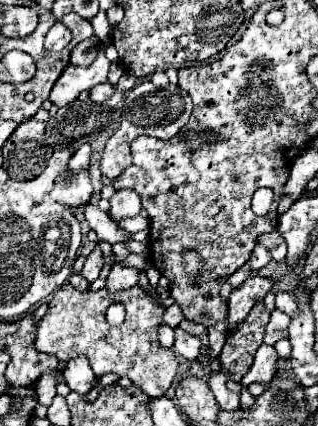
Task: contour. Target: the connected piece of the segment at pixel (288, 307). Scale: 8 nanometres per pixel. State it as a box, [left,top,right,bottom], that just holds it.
[277,292,297,318]

